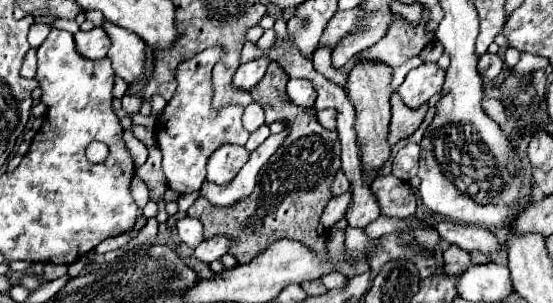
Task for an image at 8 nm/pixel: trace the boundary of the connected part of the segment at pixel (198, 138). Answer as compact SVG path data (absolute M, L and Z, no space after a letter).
M219 46L207 48L195 54L191 60L181 62L175 78L177 78L177 94L167 102L165 110L157 118L155 138L157 146L163 152L163 174L171 190L177 194L191 194L201 188L205 180L205 164L209 156L223 144L239 144L243 146L249 138L249 132L243 128L242 116L244 107L239 105L224 106L220 110L211 108L213 84L211 70L225 56L225 50Z

